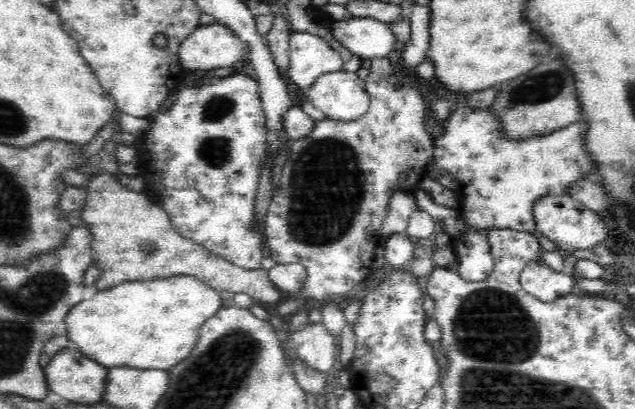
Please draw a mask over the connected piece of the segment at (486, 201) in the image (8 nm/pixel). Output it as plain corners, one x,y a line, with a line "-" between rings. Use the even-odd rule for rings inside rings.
466,94
457,96
455,112
450,114
445,122
445,134
435,136
435,148
433,166
428,168
429,178
438,180
441,174
450,174
458,183
457,191
460,196
459,206
456,208
458,217
469,225
469,232
450,238
456,262
457,274
465,280
477,282
485,280
494,268
491,245
489,245
488,231
492,229
512,229
525,233
538,232
533,218
533,202
537,202
541,196
549,194
569,195
569,188
573,182
583,180
587,172
597,172
597,166
593,166
593,160
589,158
585,150
585,136
588,130
588,122
578,121
563,130
555,130
551,134
531,136
523,140
507,139
502,132
502,122
494,116
492,106
489,108
475,109
470,106

